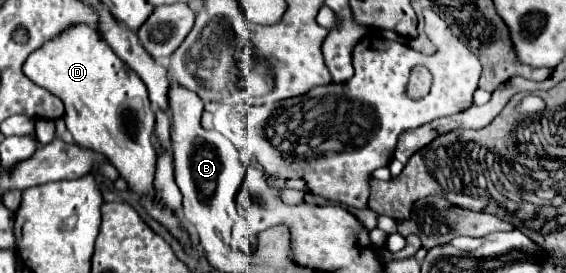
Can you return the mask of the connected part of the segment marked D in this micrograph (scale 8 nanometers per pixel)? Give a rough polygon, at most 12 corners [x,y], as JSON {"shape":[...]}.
{"shape":[[88,24],[22,70],[64,102],[74,142],[104,154],[190,256],[156,196],[154,112],[140,76]]}

